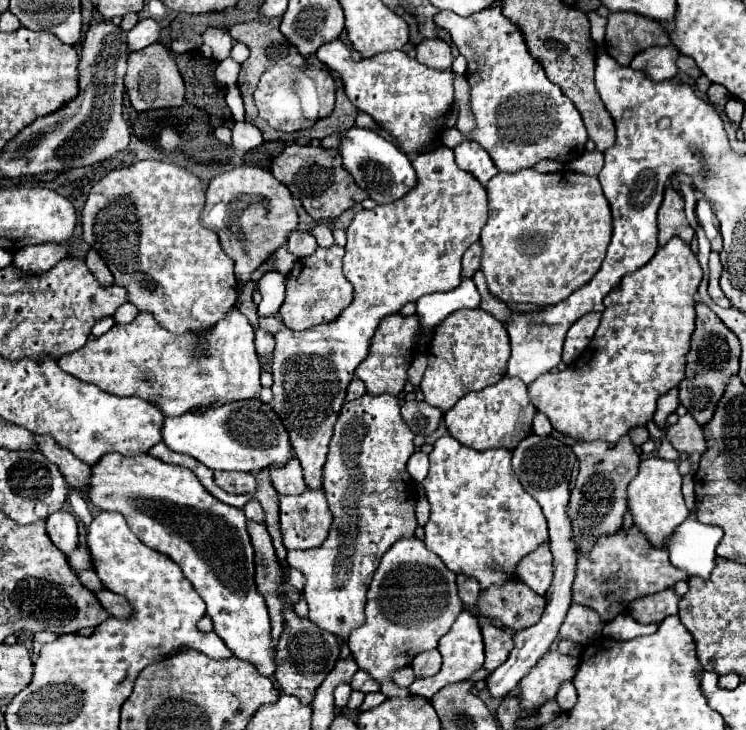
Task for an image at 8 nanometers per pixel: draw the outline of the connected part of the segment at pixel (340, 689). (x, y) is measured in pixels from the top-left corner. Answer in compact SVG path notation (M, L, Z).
M345 682L345 684L339 684L335 688L335 706L337 708L345 708L347 700L349 700L349 694L351 694L351 686Z

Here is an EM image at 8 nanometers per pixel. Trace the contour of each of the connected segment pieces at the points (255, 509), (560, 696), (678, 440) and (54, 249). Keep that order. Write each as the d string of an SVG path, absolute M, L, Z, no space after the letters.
M251 496L251 500L243 506L243 512L247 516L247 520L255 520L255 522L265 522L265 516L263 516L263 508L261 504L257 502L255 496Z
M567 680L567 682L561 684L561 688L559 688L555 700L557 700L557 704L559 704L559 708L561 708L563 712L573 710L575 700L577 700L577 692L575 692L575 686L573 686L571 680Z
M691 414L681 416L677 424L667 428L667 440L673 444L673 448L677 452L685 452L689 456L693 452L703 454L707 450L703 428L695 422L695 418Z
M35 244L29 248L21 248L21 252L15 252L15 264L25 274L41 274L53 268L59 260L67 258L69 252L61 244Z

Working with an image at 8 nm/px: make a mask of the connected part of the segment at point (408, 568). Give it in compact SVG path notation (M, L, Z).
M411 536L397 540L381 558L367 590L365 624L351 632L349 648L359 668L369 672L379 684L381 692L391 696L409 696L409 688L393 684L391 674L397 668L411 664L411 660L425 650L437 648L443 634L463 610L457 596L455 574L439 560L437 554L427 550L423 540Z

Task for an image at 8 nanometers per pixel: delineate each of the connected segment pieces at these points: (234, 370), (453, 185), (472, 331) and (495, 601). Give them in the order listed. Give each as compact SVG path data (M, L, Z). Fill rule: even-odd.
M235 308L225 320L221 320L211 332L203 334L173 334L159 326L153 316L141 312L131 324L115 324L101 338L89 340L81 350L63 356L61 370L79 378L81 382L95 384L107 394L137 396L159 406L165 416L181 416L199 406L221 406L235 400L255 398L261 392L261 364L255 352L255 330L249 320Z
M437 148L427 154L419 154L413 160L417 172L417 188L413 188L405 198L393 204L379 204L373 210L361 210L355 214L351 226L347 228L347 246L343 258L345 278L355 288L353 302L341 312L333 324L321 324L317 328L295 332L283 326L275 334L275 354L273 354L273 410L281 416L285 428L289 428L289 438L299 458L305 482L309 488L321 490L323 486L323 466L327 460L329 440L333 436L333 426L345 404L347 384L355 378L355 368L365 360L369 352L369 342L379 326L379 322L399 312L407 302L417 302L425 294L447 292L461 284L461 258L465 250L479 240L481 228L487 222L487 192L479 180L465 170L457 168L451 148Z
M477 308L477 310L457 310L449 314L439 324L427 348L429 366L421 382L425 402L447 412L465 394L497 384L507 372L509 356L511 348L507 330L503 322L493 318L489 312Z
M511 580L509 584L493 586L487 592L481 592L477 608L471 612L489 620L499 620L505 628L521 630L537 624L543 606L543 596L537 596L521 580Z

